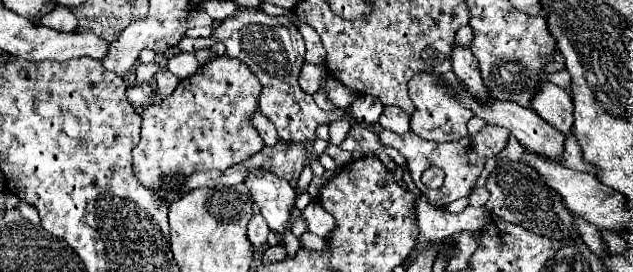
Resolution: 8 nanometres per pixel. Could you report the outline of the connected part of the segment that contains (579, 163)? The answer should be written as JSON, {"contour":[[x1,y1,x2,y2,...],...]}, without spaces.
{"contour":[[567,133,567,135,565,135,561,165,569,167,569,169,575,169,575,171,595,173,595,167,593,167,593,165,587,165,587,163,581,159,581,149,579,149,579,143,577,143,577,139,575,139,573,133]]}

